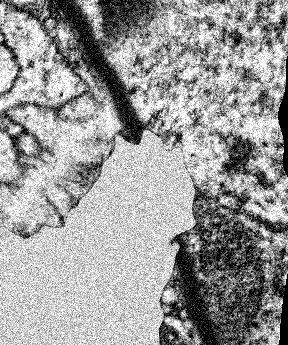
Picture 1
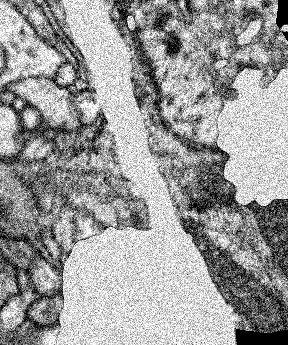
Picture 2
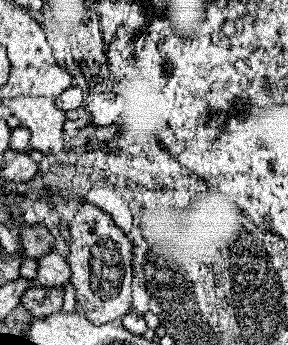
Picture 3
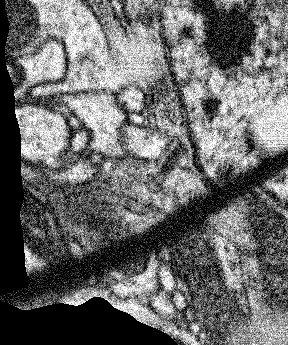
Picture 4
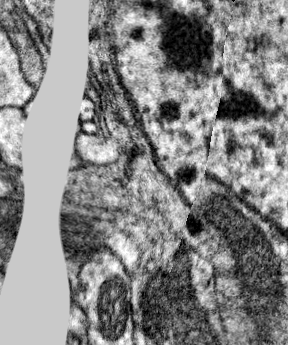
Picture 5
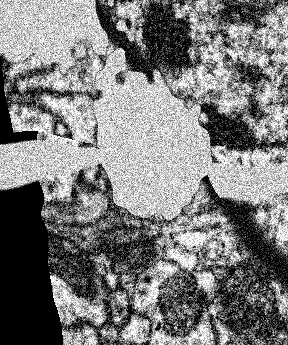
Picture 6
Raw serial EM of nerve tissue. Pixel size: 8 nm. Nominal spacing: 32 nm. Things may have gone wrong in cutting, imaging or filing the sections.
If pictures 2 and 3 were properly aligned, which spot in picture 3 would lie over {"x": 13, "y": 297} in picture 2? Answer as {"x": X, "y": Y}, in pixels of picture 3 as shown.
{"x": 11, "y": 280}

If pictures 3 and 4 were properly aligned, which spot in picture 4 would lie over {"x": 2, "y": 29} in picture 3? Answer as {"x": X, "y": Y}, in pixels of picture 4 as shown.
{"x": 59, "y": 22}

